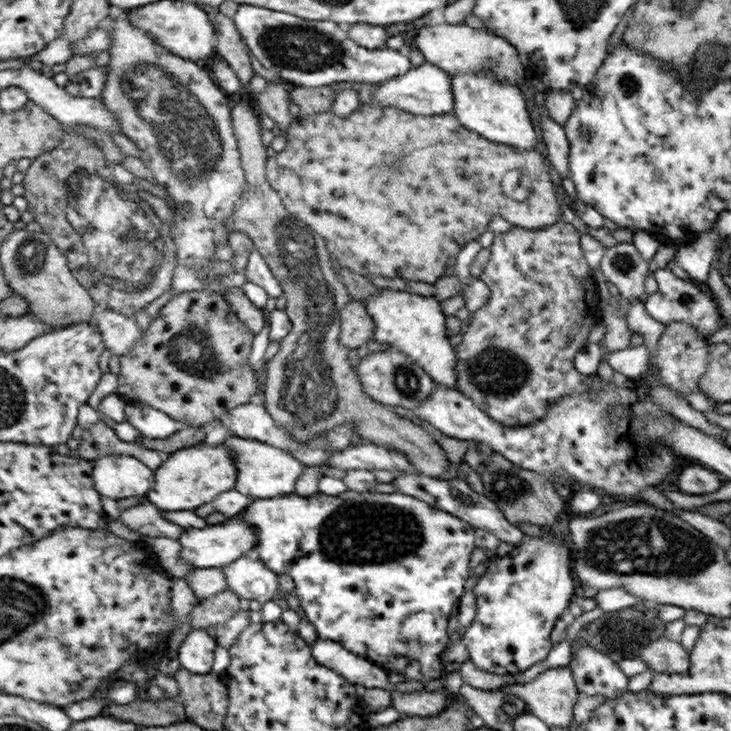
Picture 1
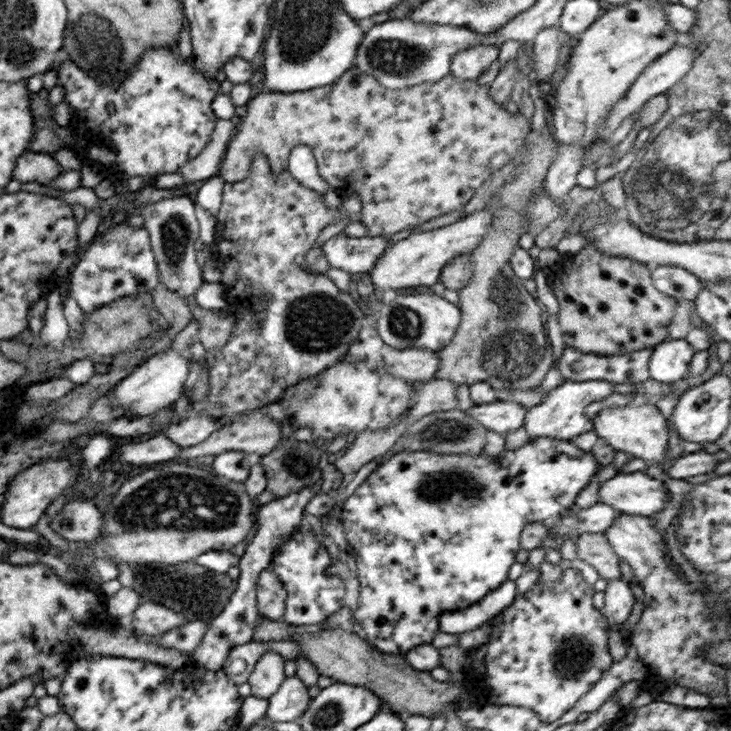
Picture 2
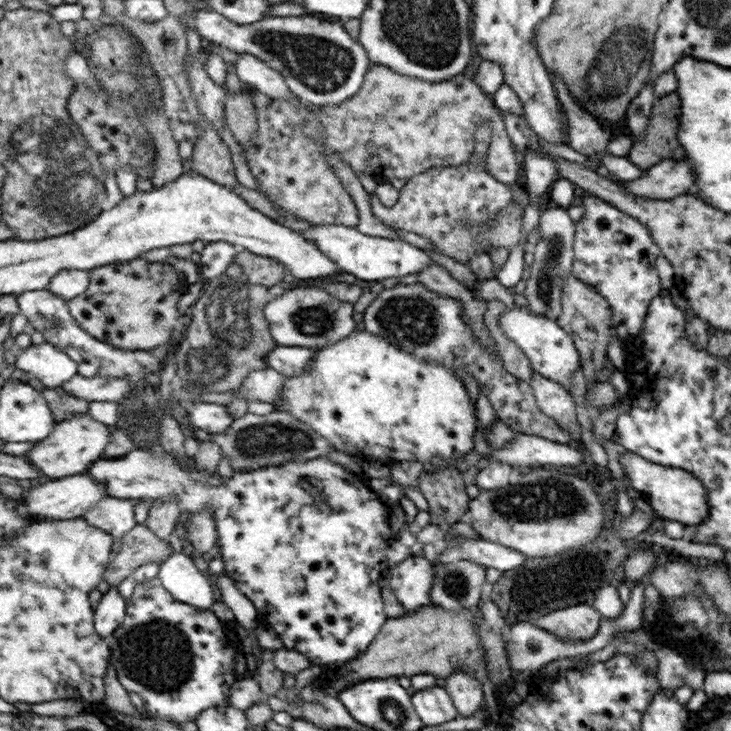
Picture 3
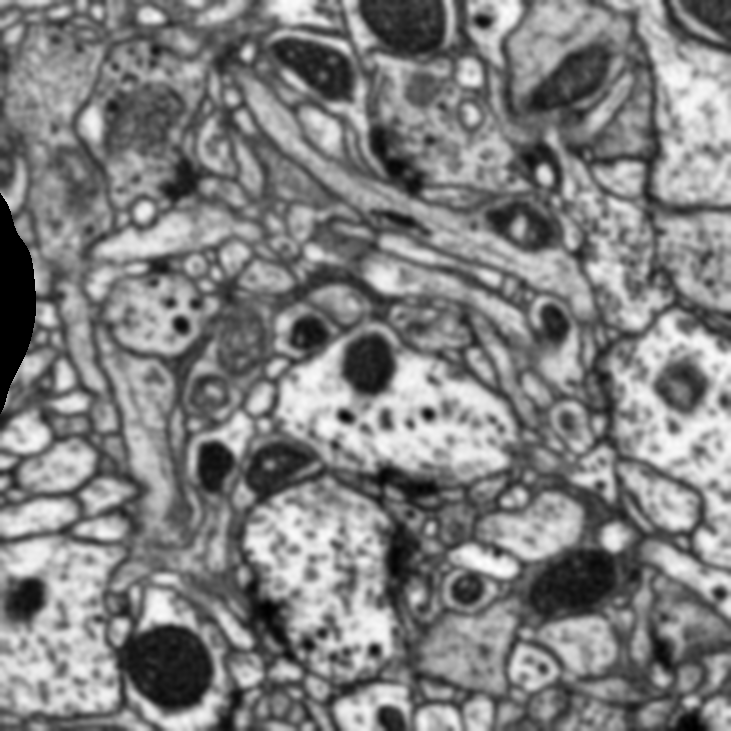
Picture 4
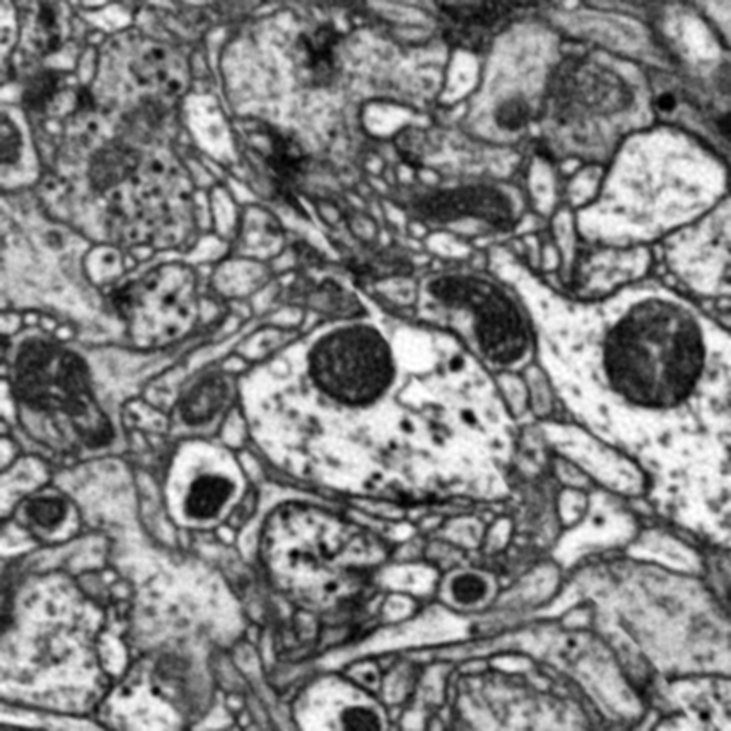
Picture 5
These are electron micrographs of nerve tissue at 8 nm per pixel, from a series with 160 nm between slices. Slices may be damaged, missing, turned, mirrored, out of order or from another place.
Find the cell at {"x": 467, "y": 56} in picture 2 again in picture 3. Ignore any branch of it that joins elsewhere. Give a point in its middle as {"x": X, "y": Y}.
{"x": 258, "y": 74}

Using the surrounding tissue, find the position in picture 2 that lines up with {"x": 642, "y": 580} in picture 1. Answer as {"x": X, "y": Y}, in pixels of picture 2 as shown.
{"x": 173, "y": 541}

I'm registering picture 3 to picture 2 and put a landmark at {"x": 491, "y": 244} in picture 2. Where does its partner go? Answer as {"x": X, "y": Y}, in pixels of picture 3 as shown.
{"x": 239, "y": 244}

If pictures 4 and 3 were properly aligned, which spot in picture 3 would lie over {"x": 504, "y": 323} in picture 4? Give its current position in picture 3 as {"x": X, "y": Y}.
{"x": 490, "y": 312}

